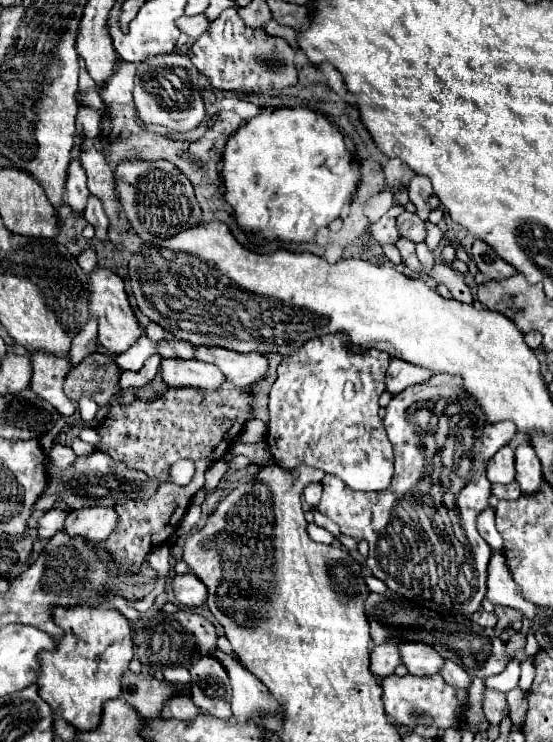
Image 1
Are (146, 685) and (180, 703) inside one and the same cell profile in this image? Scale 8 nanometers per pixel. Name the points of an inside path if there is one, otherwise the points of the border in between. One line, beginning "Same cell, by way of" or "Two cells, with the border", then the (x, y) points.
Two cells, with the border (161, 715), (162, 705), (168, 700), (168, 697), (174, 696), (174, 693), (180, 693), (183, 689)

